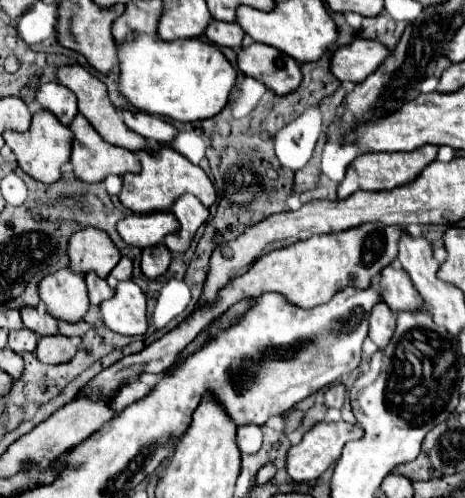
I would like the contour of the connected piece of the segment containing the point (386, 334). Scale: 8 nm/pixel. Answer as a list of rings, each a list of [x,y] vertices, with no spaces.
[[[385,301],[377,303],[369,315],[369,337],[371,337],[371,341],[379,349],[383,349],[389,343],[389,337],[393,337],[393,329],[395,329],[395,313],[389,309],[389,305]]]

